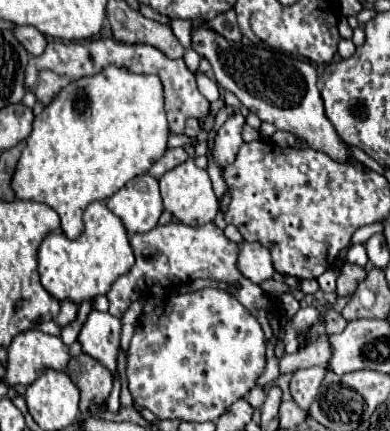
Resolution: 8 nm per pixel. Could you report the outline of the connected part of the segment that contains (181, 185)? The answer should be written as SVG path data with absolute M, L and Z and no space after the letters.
M187 159L185 163L177 165L169 173L165 173L159 179L159 185L161 185L161 197L163 197L165 211L169 211L181 223L185 223L185 225L205 225L205 223L215 219L217 209L219 209L219 201L217 201L217 197L211 189L211 179L209 179L205 169L199 169L193 163L193 159Z

